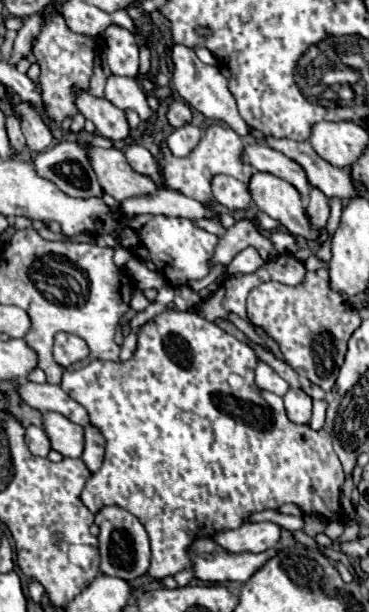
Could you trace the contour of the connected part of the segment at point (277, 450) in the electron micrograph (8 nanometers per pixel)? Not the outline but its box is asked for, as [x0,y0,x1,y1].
[61,308,343,580]

